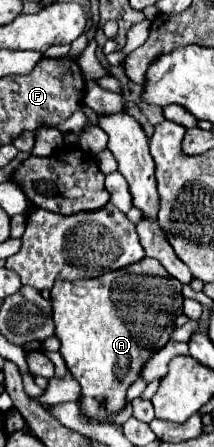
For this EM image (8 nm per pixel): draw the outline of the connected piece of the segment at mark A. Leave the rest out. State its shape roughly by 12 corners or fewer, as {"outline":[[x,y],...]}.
{"outline":[[106,272],[50,290],[80,408],[104,422],[170,340],[174,278]]}

